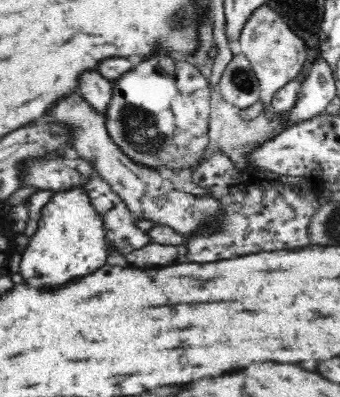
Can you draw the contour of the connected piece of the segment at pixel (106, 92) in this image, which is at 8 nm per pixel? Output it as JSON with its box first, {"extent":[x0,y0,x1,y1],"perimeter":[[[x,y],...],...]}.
{"extent":[80,72,113,117],"perimeter":[[[86,72],[80,76],[80,90],[84,101],[100,114],[106,117],[108,104],[112,101],[113,84],[107,78],[104,78],[98,72]]]}

